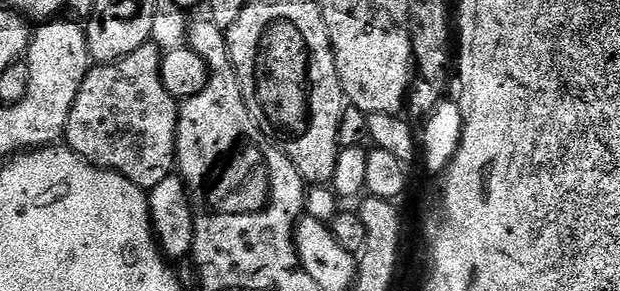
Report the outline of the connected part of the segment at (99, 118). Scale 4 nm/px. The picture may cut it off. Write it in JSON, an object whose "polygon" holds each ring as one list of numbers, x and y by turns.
{"polygon":[[146,44,114,62,94,65,75,96,63,135,70,150,101,170,114,170,143,191,163,184,175,170,178,99,163,88,162,47]]}

